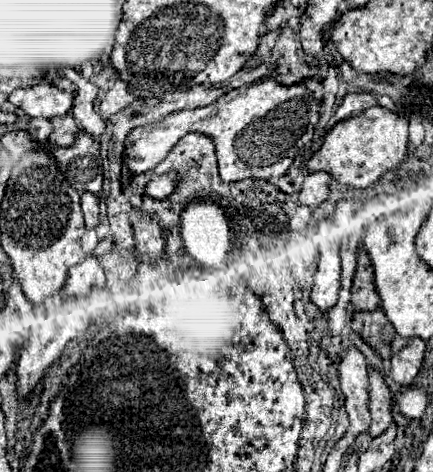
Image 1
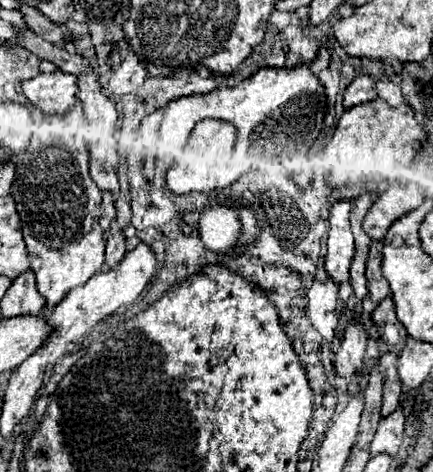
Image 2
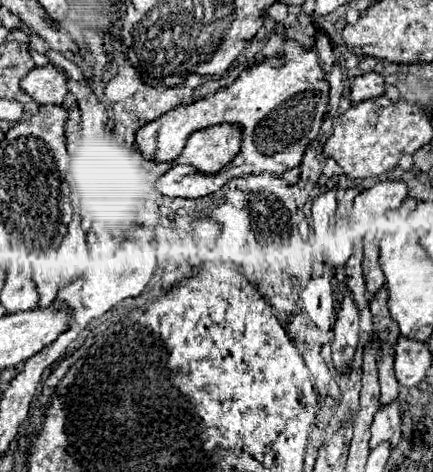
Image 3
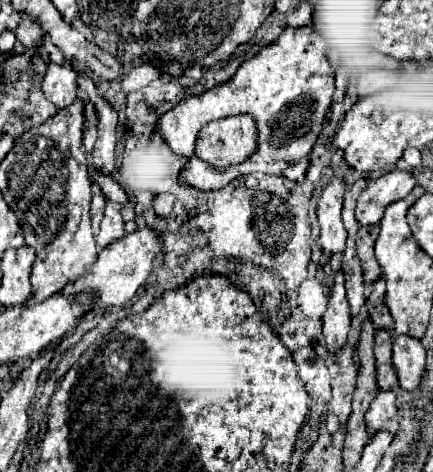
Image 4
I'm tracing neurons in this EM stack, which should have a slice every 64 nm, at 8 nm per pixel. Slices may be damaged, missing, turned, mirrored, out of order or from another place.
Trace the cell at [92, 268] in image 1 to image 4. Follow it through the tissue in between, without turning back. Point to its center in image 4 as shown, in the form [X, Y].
[112, 227]

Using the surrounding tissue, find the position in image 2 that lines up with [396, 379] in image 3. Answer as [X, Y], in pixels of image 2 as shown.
[401, 379]

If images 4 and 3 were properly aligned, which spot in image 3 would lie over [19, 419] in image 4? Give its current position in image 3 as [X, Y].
[18, 414]

